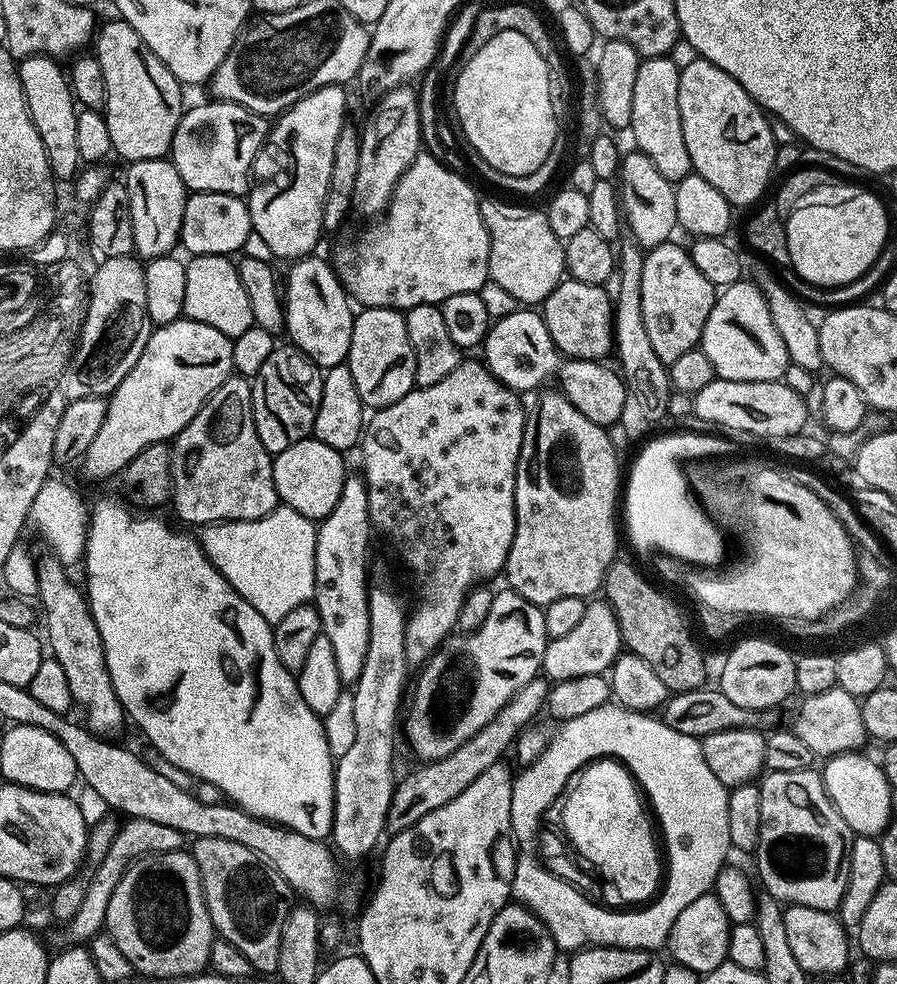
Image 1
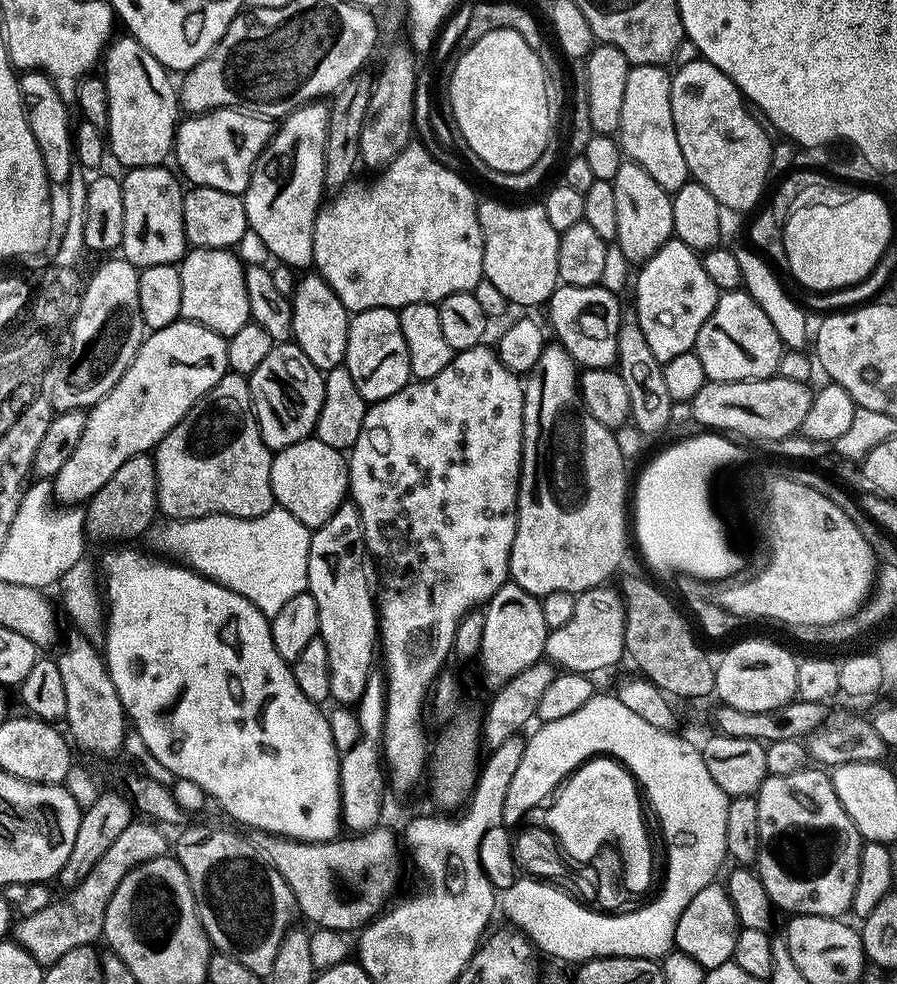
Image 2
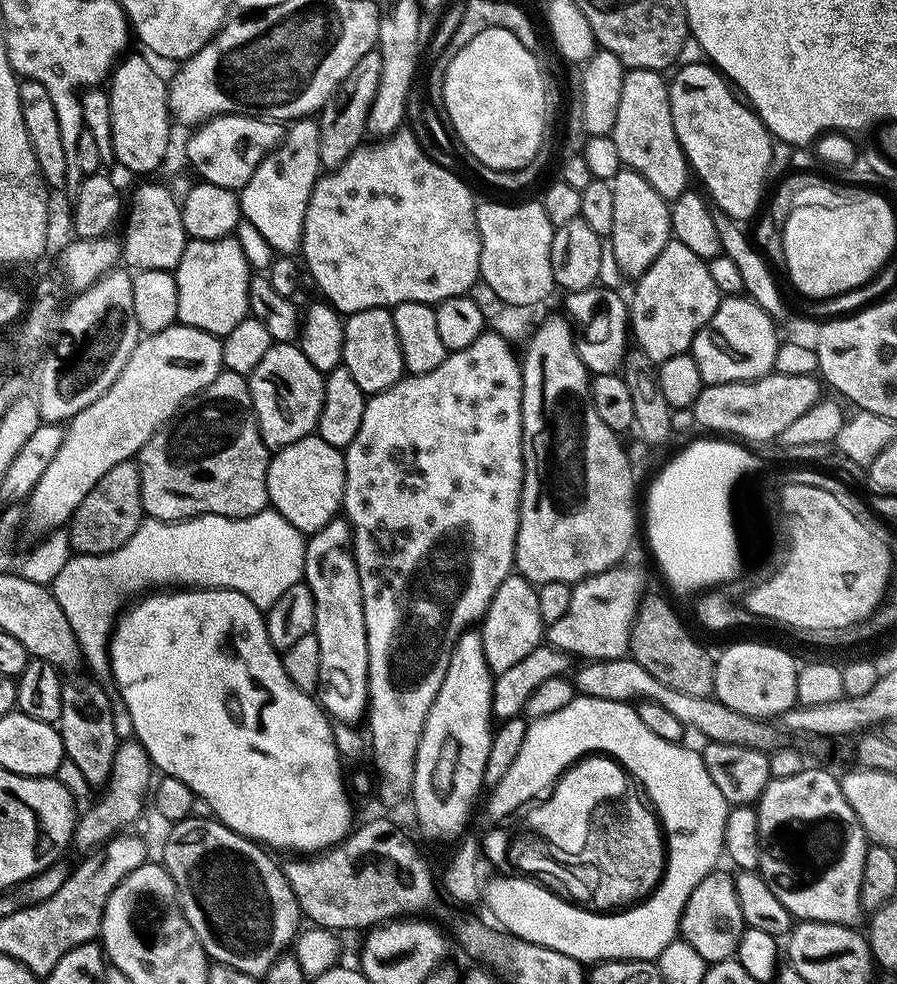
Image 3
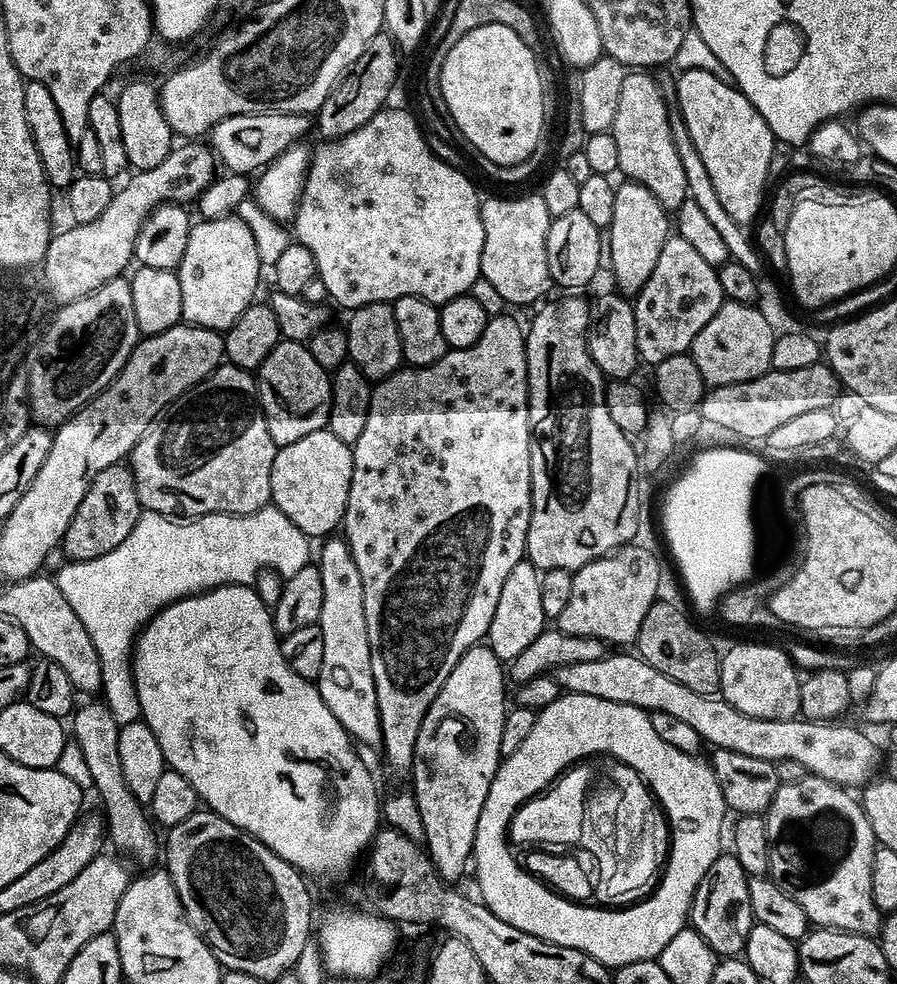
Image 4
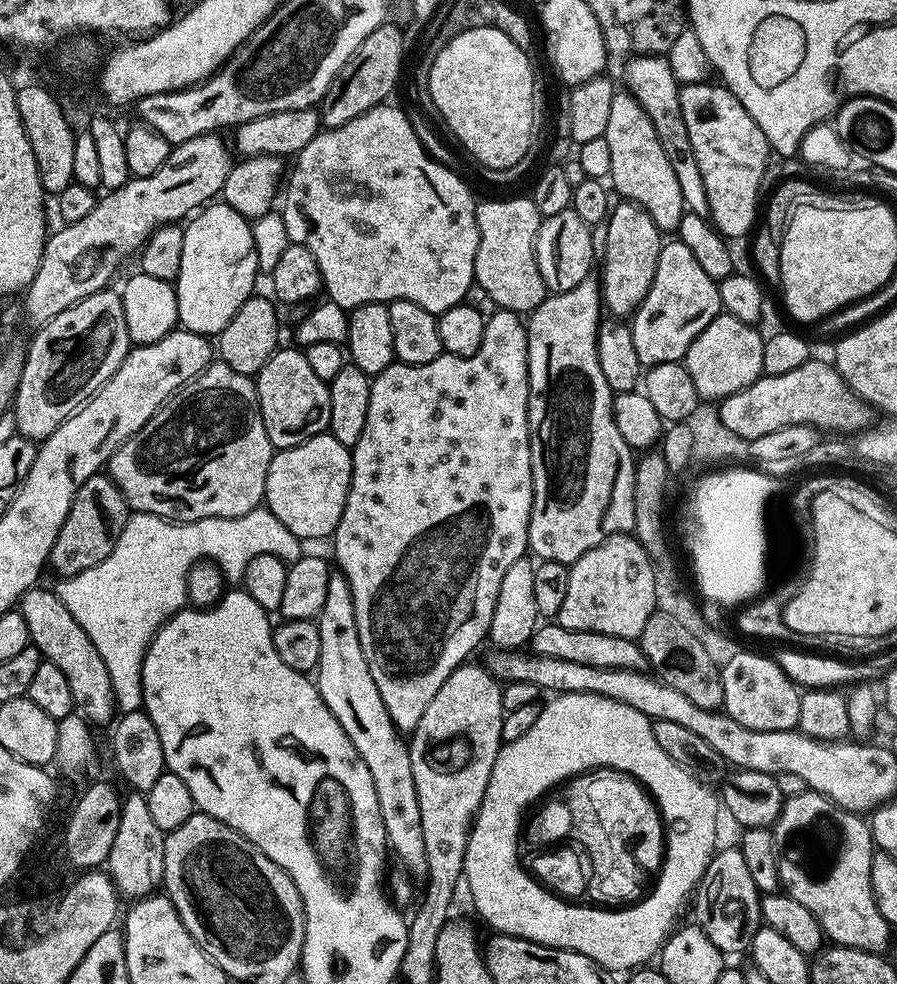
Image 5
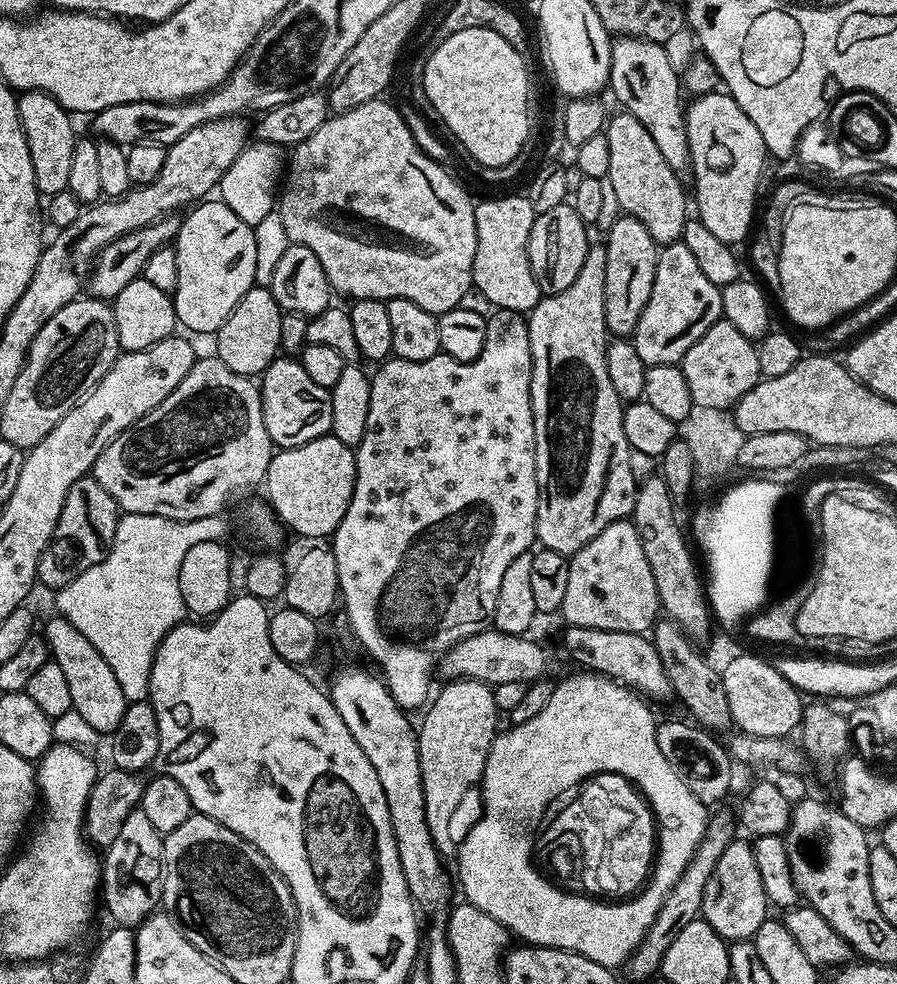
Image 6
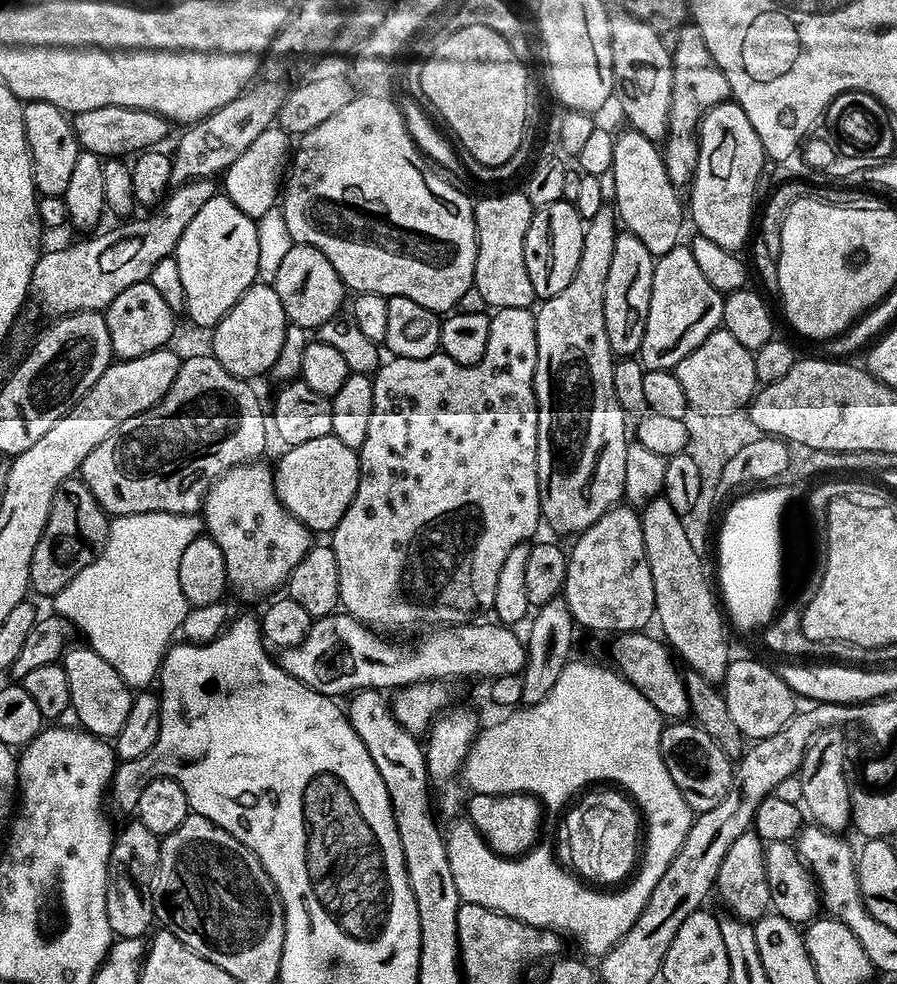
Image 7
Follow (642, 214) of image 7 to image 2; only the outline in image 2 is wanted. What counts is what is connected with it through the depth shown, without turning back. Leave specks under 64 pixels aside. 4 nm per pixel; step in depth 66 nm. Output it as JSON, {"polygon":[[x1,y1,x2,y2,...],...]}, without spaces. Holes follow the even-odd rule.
{"polygon":[[631,65,626,78,626,98,622,102,618,133,621,153,642,166,642,170,646,170,646,174,650,174,650,178,654,178,654,182,670,194,690,179,686,158,682,158,682,146,678,146,678,134,674,130,674,114,670,114,671,81,671,75,661,65]]}

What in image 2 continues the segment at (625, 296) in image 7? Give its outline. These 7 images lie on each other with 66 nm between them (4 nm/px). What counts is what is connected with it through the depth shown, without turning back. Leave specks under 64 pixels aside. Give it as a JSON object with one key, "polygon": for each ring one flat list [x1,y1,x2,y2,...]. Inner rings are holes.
{"polygon":[[627,158,621,159,618,174,611,180,614,192,615,209,617,210,617,234,614,244,621,248,629,265,639,266,649,260,668,240,673,239,672,198,669,192,642,166]]}

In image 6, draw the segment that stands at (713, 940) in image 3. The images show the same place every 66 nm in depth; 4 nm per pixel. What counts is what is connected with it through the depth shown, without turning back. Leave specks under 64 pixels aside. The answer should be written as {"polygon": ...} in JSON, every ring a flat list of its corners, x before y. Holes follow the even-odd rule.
{"polygon":[[733,838,726,850,722,850,722,858,718,858,718,866,714,866,702,894,700,916,726,942,751,941,770,916,766,890,762,890,762,878,754,863,754,850,751,843,744,840]]}

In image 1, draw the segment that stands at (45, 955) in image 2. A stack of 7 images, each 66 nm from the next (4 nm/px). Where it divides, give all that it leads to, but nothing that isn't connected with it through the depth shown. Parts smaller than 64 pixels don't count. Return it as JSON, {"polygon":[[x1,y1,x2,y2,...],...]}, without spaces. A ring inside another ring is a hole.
{"polygon":[[131,818,125,819,123,823,116,829,116,837,106,858,102,858,102,862,95,869,96,877,88,880,88,893,82,902,82,910,78,910,78,914,74,914,74,918,67,921,69,941,88,942,105,927,110,898,133,860,138,860,153,852,179,852,185,847,184,833,174,830,174,826,162,826,159,822,146,822]]}

